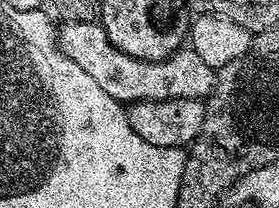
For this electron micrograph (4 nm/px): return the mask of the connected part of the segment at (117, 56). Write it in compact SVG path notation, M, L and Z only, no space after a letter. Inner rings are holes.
M73 20L65 22L59 27L58 41L60 50L82 72L86 72L97 82L98 88L106 92L116 102L131 104L133 102L161 102L175 98L207 99L216 87L217 71L198 56L191 48L181 48L161 62L147 62L134 56L126 56L106 36L103 25L99 21L79 22Z

